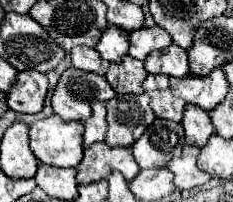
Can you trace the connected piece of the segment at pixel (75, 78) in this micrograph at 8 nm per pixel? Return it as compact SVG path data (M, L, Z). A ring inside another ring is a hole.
M68 68L58 80L58 86L52 96L52 108L54 114L64 120L84 122L92 114L92 100L108 102L110 98L114 98L114 94L116 92L104 76L78 68Z

